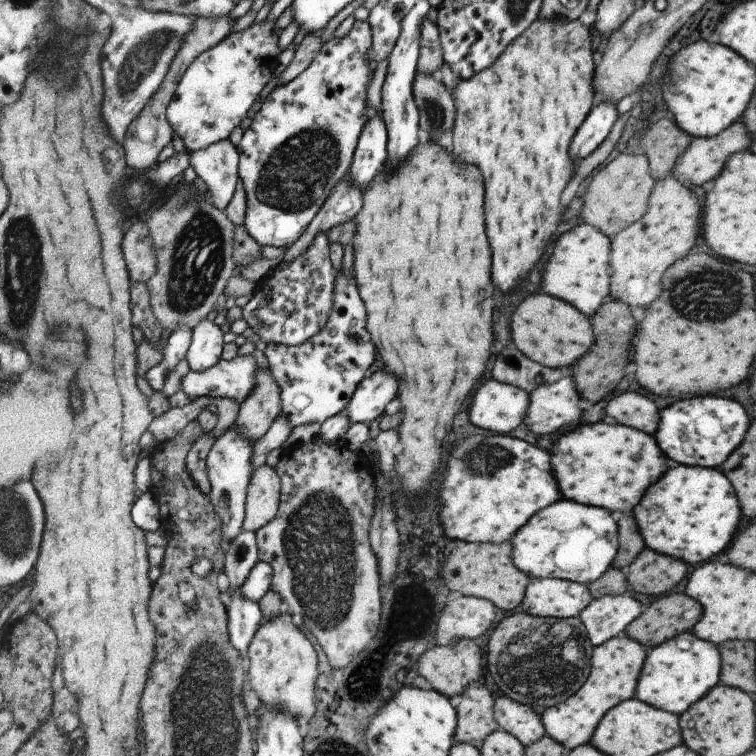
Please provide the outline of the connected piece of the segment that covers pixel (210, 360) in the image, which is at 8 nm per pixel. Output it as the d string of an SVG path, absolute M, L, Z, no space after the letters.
M205 319L196 324L192 329L192 343L186 356L191 370L199 372L214 367L221 360L223 346L223 332L215 322Z

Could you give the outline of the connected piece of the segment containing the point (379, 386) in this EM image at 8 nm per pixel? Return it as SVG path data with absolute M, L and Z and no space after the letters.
M383 370L362 380L357 392L346 406L347 414L353 423L373 422L379 418L391 400L397 398L401 382L395 374L385 374Z

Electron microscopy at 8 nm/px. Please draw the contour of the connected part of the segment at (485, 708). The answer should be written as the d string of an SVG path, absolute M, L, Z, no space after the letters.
M478 683L470 684L462 694L462 701L458 704L458 728L455 731L456 742L482 744L486 738L497 730L500 730L497 718L494 715L496 698L491 696L491 692Z

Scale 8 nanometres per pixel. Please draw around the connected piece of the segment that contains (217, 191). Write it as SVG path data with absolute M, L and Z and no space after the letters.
M223 139L193 152L191 165L206 186L212 203L222 211L229 206L239 184L240 152L229 139Z

